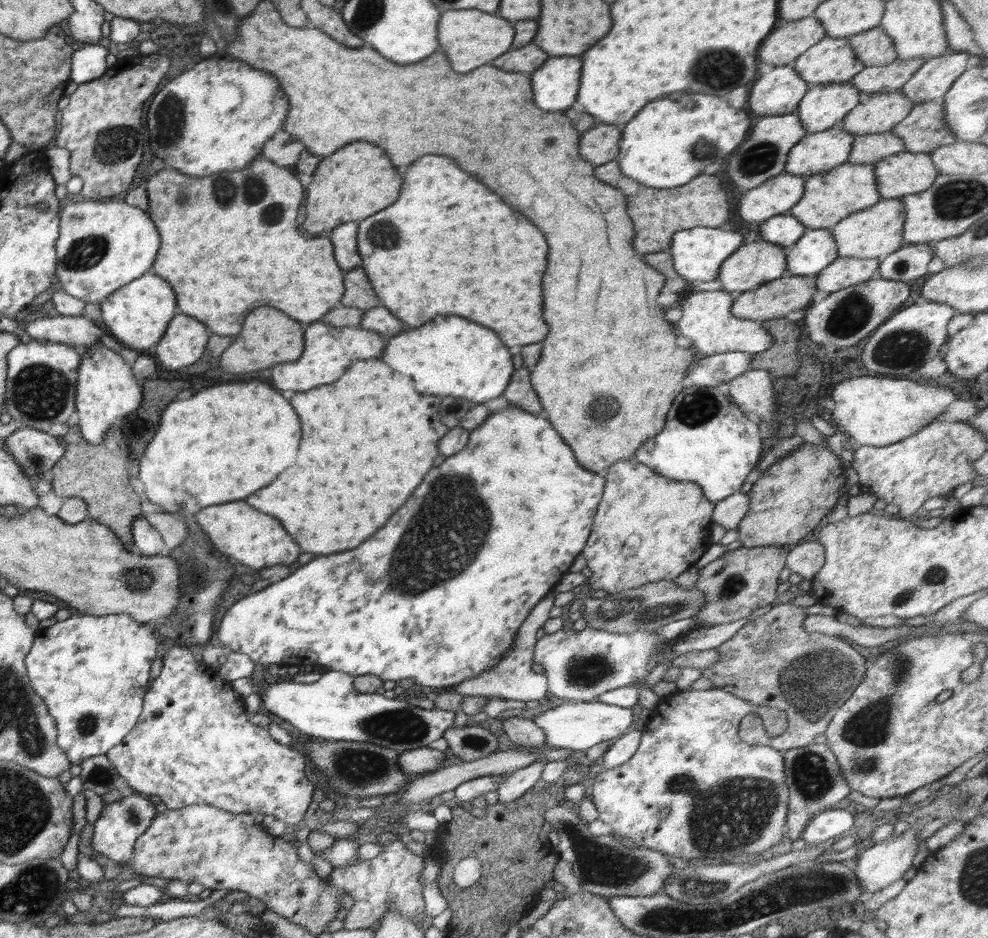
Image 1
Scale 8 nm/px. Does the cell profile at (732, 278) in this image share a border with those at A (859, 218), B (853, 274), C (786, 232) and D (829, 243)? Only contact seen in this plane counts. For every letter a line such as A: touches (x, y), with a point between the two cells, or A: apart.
A: apart
B: apart
C: touches (774, 243)
D: touches (786, 261)

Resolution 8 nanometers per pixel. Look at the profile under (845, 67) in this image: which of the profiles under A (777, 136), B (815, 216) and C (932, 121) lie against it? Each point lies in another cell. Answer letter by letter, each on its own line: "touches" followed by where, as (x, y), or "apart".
A: apart
B: apart
C: apart

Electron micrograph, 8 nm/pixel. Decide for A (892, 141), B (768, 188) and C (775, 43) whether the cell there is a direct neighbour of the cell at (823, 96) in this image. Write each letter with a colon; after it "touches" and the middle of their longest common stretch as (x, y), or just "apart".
A: apart
B: apart
C: apart

